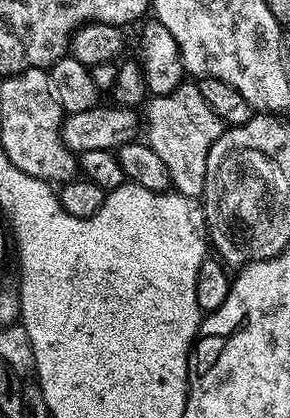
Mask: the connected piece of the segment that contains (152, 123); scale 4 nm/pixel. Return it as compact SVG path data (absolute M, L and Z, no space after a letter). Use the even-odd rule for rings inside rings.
M183 82L172 94L150 96L145 101L144 140L168 166L173 191L181 196L201 197L207 191L206 171L208 170L208 150L220 138L224 125L220 117L204 102L197 83Z

